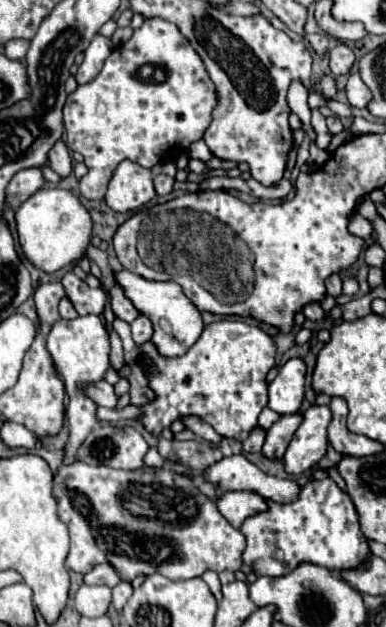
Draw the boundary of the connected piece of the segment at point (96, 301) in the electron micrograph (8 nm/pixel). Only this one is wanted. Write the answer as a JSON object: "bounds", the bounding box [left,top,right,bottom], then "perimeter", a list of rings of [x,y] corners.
{"bounds":[61,270,107,316],"perimeter":[[[71,270],[61,280],[65,288],[65,296],[71,300],[79,316],[101,314],[107,302],[107,294],[101,288],[89,288],[83,280],[79,280]]]}

